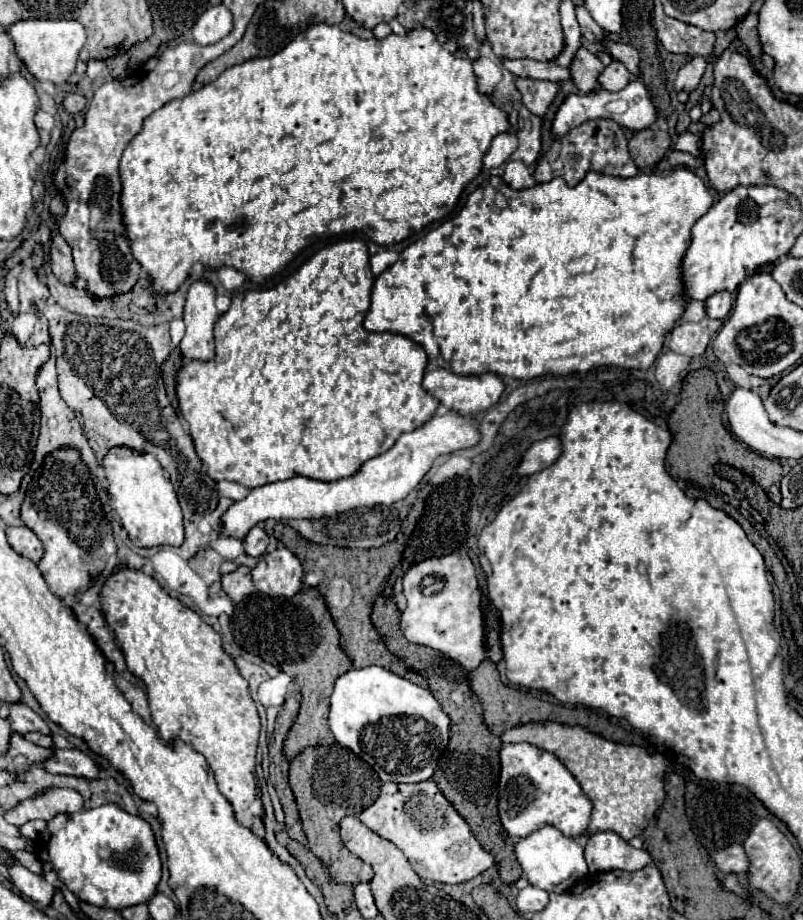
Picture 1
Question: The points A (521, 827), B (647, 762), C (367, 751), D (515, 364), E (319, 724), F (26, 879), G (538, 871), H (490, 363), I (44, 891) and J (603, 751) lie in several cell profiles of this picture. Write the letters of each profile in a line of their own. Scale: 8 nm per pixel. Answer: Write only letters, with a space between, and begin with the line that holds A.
A
B J
C
D H
E
F I
G

